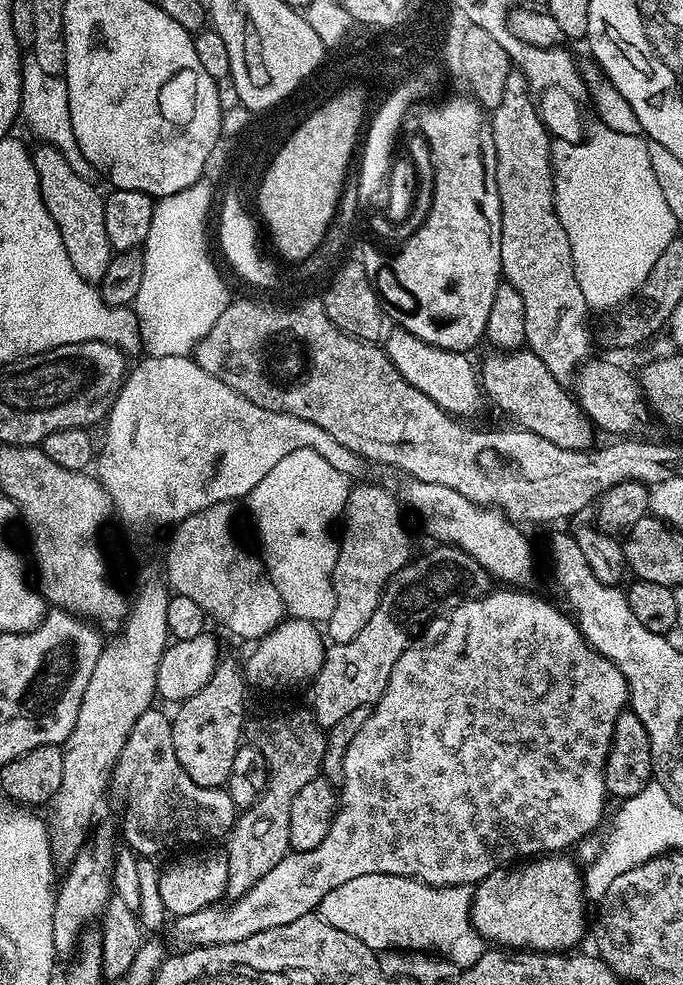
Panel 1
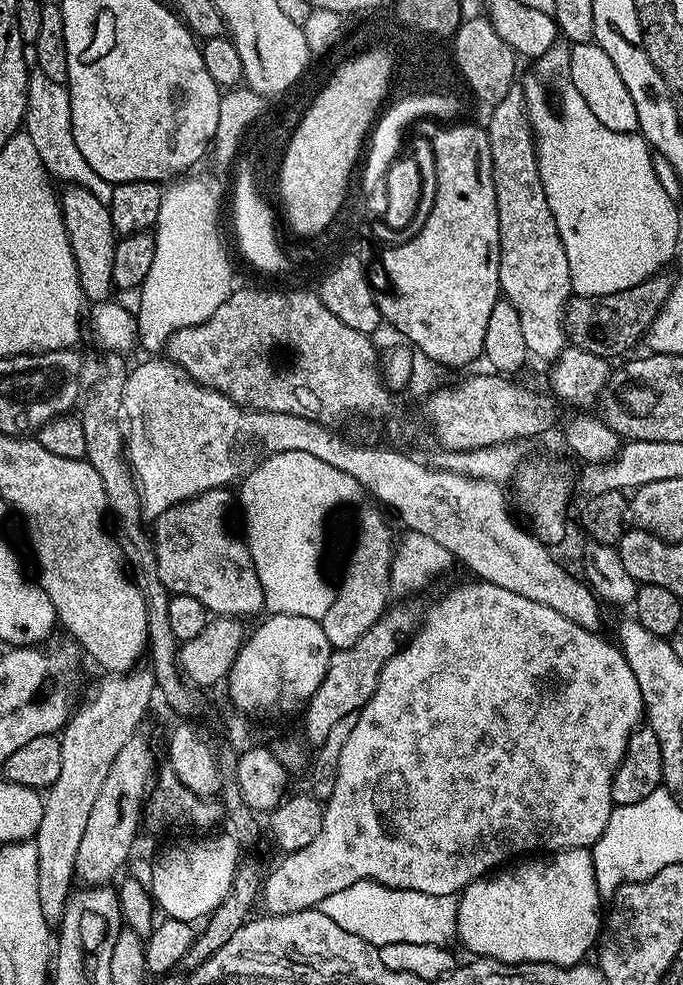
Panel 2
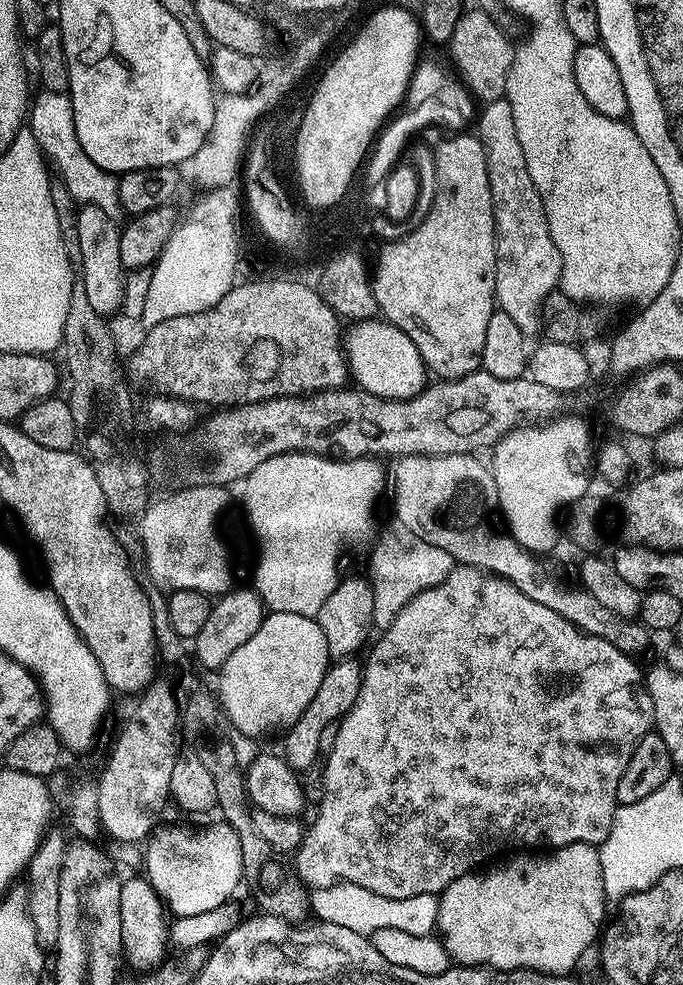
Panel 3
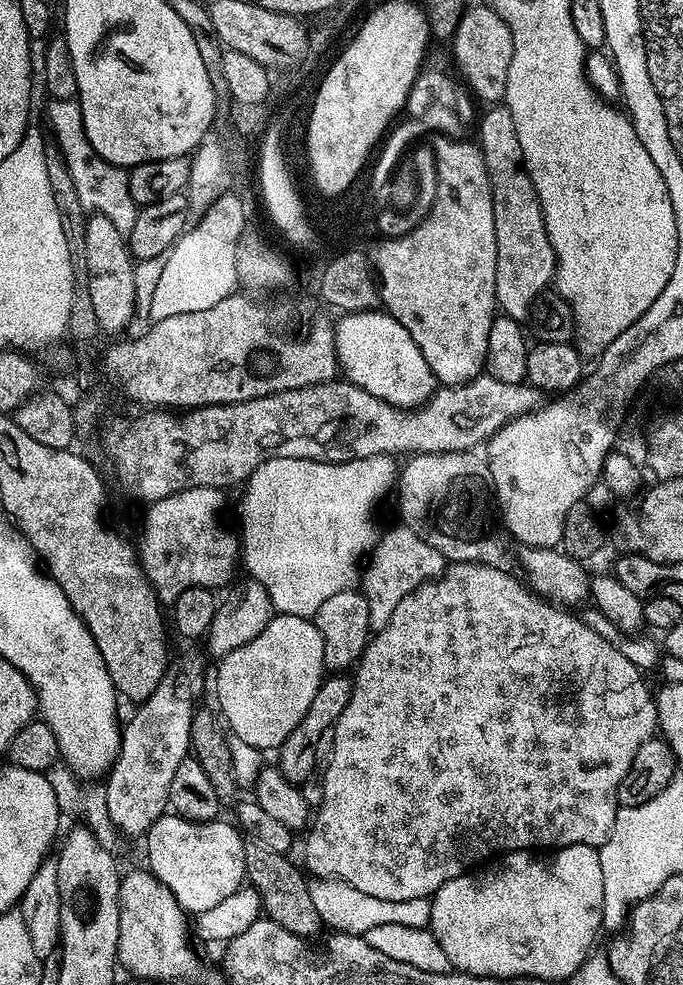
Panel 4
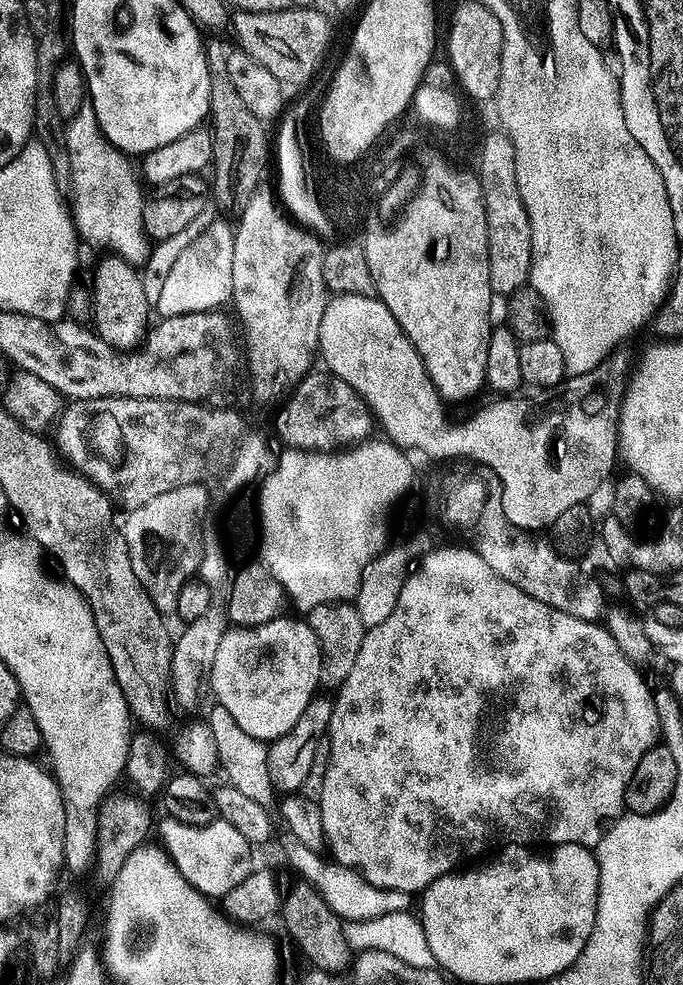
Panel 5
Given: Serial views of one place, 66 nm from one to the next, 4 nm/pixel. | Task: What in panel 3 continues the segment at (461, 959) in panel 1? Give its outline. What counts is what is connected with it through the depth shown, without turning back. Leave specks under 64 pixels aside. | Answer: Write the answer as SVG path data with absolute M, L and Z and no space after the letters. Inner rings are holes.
M348 884L348 892L329 892L327 888L317 888L309 897L311 913L317 919L367 936L382 929L402 930L408 934L422 936L431 935L437 927L438 904L437 895L414 895L411 898L392 900L357 884Z

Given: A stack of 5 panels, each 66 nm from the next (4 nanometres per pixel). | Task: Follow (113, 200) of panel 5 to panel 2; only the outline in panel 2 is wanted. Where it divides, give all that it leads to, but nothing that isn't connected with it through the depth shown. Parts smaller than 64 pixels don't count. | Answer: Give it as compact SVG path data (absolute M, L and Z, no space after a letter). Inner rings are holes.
M39 70L29 71L28 108L24 111L22 128L28 133L30 142L34 142L34 147L38 150L38 158L42 158L42 166L48 171L49 177L55 178L57 181L59 181L58 179L65 180L63 183L68 186L90 190L90 194L94 194L94 198L107 202L112 193L113 185L106 182L106 178L102 178L90 167L90 162L86 162L86 158L82 158L82 150L78 150L78 142L74 142L72 119L70 118L70 98L65 85L46 78L46 74L42 74Z

